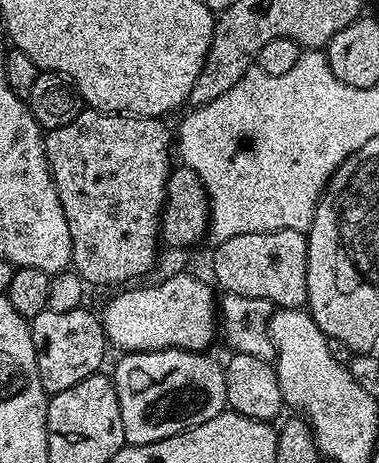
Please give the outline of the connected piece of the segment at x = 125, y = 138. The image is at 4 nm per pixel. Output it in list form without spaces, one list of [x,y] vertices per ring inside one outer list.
[[[82,109],[75,121],[63,125],[59,129],[45,135],[45,160],[49,163],[49,172],[53,175],[55,189],[59,193],[59,205],[63,205],[63,217],[67,217],[67,229],[71,229],[71,249],[73,250],[72,270],[76,271],[86,284],[97,287],[120,288],[120,283],[129,285],[132,279],[145,275],[149,270],[154,270],[159,259],[159,240],[161,237],[161,210],[165,204],[165,186],[169,180],[171,162],[169,163],[169,146],[174,146],[175,135],[169,127],[157,117],[138,117],[124,113],[110,113],[107,111],[94,111]]]

